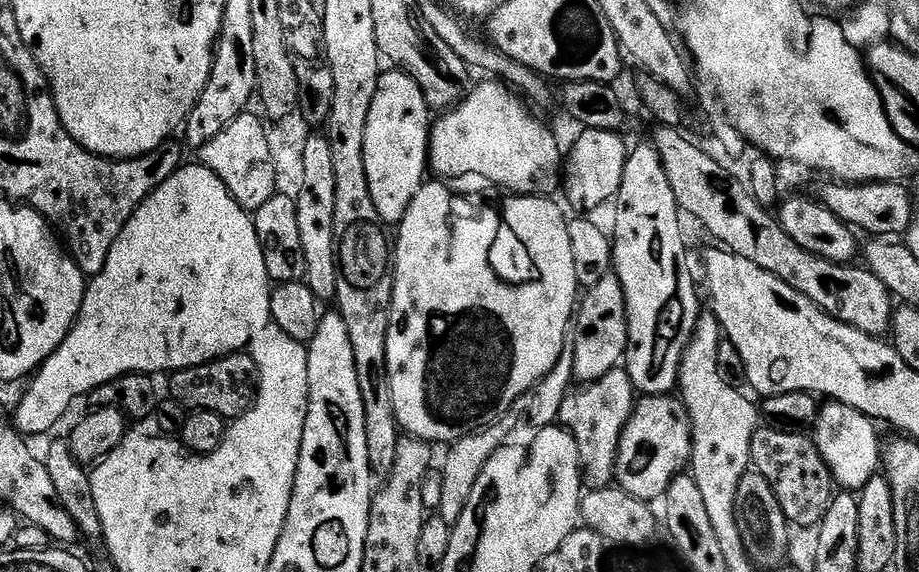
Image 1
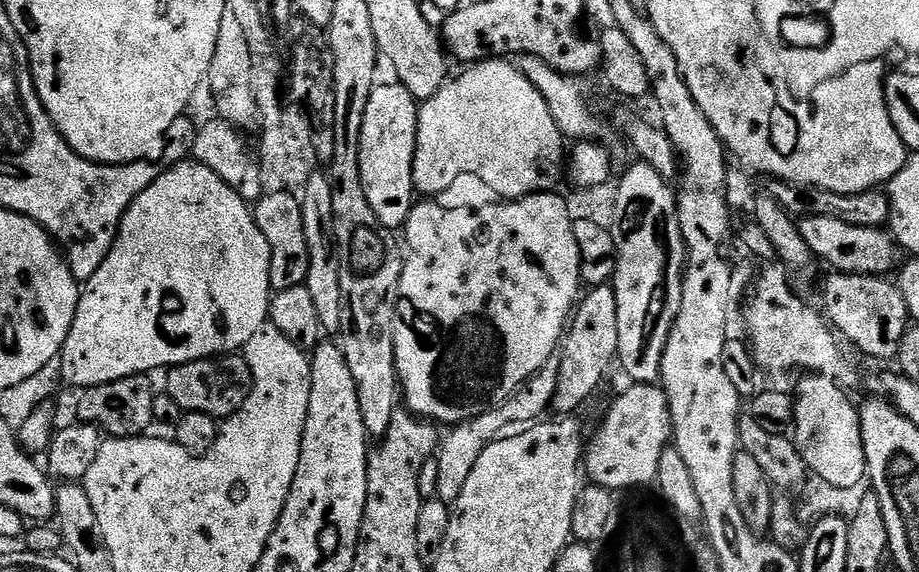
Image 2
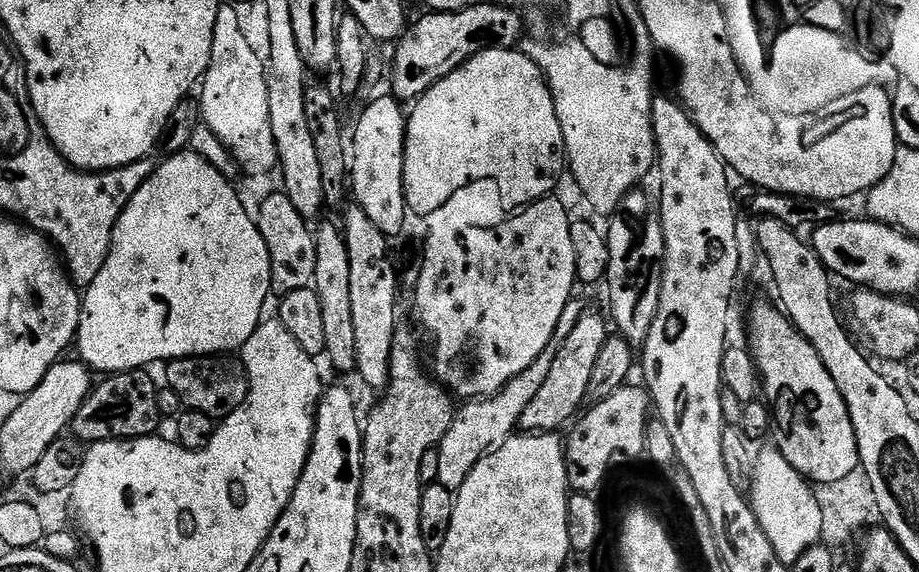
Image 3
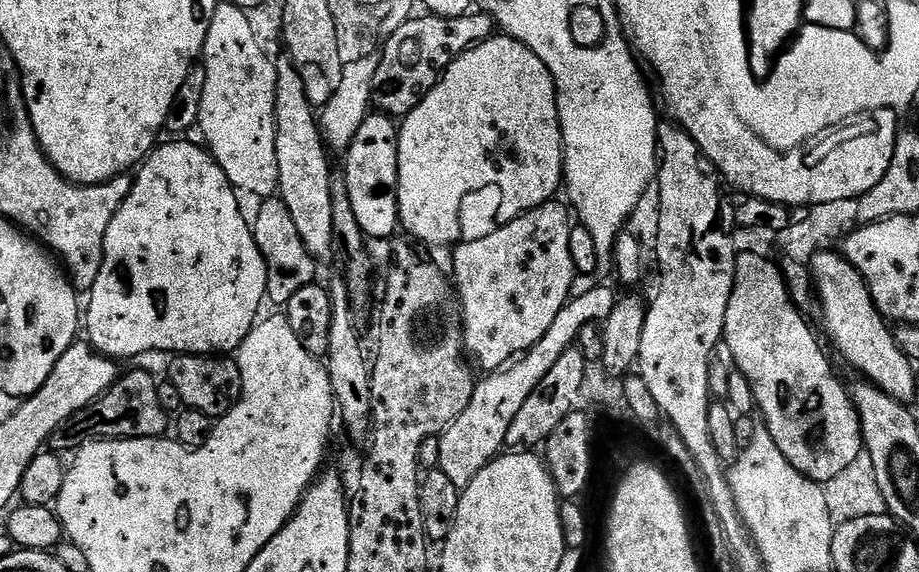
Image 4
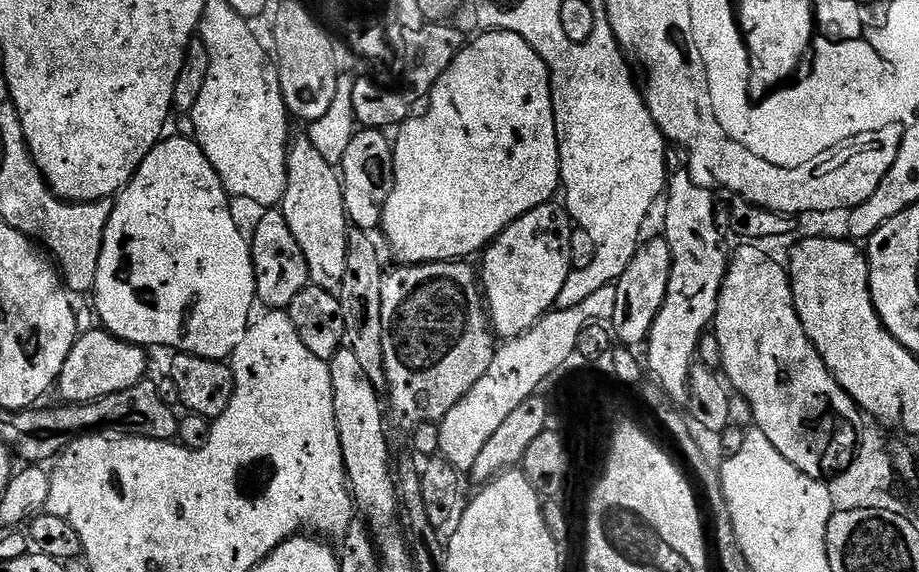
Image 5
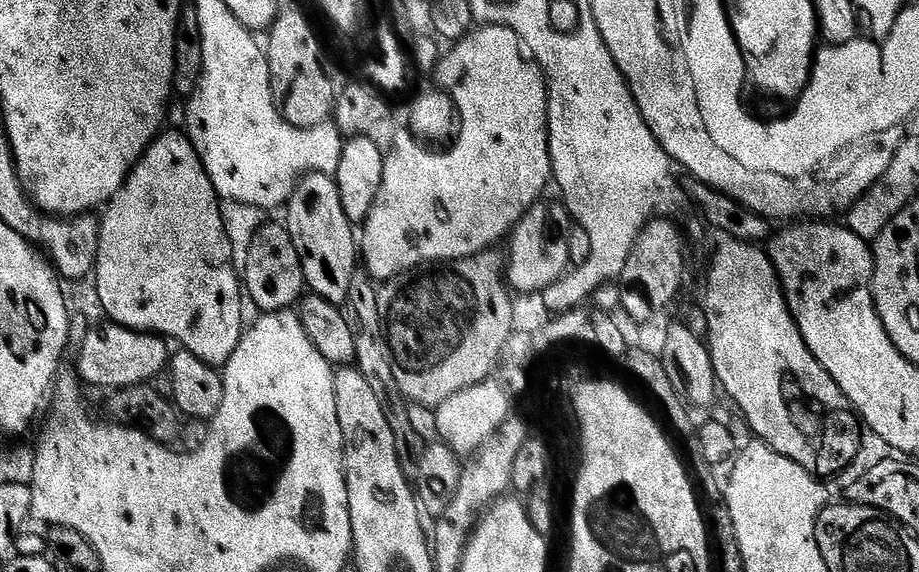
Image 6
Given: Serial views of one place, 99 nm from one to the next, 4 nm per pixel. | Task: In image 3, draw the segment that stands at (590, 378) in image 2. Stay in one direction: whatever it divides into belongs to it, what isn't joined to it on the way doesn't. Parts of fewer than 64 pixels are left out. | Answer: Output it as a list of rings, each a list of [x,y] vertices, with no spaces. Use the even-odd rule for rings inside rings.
[[[592,310],[585,311],[578,326],[574,326],[570,338],[560,341],[560,349],[554,358],[554,366],[550,366],[550,375],[547,376],[546,382],[542,382],[542,390],[534,394],[534,402],[530,402],[530,406],[526,406],[526,410],[522,412],[519,426],[521,433],[559,433],[561,431],[559,428],[564,423],[567,425],[585,407],[587,386],[590,378],[593,377],[594,364],[598,361],[599,350],[610,337],[609,321],[605,317],[604,320],[600,316],[595,316]]]

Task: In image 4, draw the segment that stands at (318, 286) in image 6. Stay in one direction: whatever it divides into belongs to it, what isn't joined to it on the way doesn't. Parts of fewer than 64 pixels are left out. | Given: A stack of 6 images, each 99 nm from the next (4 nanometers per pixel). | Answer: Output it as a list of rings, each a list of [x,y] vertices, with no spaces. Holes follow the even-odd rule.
[[[287,56],[276,61],[276,157],[280,187],[278,194],[287,204],[298,234],[313,257],[323,260],[332,256],[333,249],[333,199],[330,198],[332,170],[326,154],[317,115],[306,98],[302,78]]]

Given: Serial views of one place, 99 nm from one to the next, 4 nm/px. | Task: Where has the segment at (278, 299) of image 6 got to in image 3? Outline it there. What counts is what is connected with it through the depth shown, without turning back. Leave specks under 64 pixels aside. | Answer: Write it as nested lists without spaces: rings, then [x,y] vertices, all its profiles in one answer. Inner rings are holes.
[[[272,190],[265,200],[260,201],[260,204],[256,225],[266,242],[266,250],[270,250],[272,292],[277,297],[282,297],[286,294],[294,294],[294,290],[313,287],[318,266],[318,250],[309,221],[304,220],[283,190]]]

